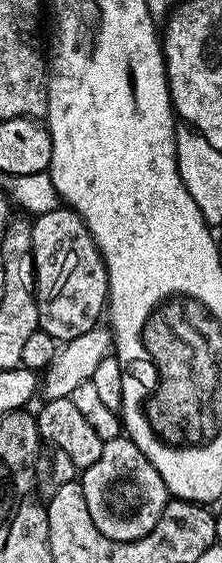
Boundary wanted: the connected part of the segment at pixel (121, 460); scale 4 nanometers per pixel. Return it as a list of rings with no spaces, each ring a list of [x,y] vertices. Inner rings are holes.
[[[125,435],[103,444],[100,459],[92,467],[81,470],[80,484],[92,523],[96,523],[100,535],[108,535],[113,541],[135,541],[148,535],[156,527],[156,519],[160,519],[168,500],[160,471],[148,463],[146,456]]]

